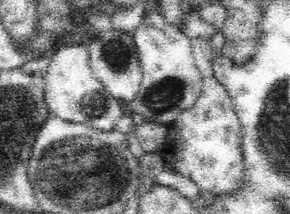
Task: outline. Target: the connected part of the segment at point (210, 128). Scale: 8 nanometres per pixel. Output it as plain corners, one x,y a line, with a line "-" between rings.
206,37
191,39
193,59
202,75
203,87
201,96
192,108
179,114
178,120
168,125
166,140
160,150
166,166
182,176
193,180
199,191
211,192
220,196
236,190
244,180
244,163
242,163
242,133
237,113
227,90
216,80
212,71
212,59
217,52

